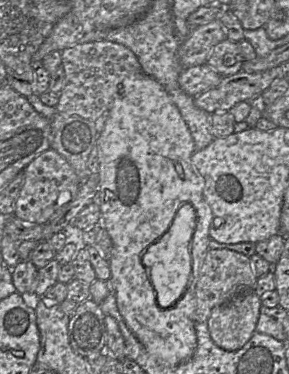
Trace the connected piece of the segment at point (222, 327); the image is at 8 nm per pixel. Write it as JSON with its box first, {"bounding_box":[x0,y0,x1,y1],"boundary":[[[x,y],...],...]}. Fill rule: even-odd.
{"bounding_box":[207,290,261,351],"boundary":[[[245,290],[213,308],[207,321],[212,340],[226,351],[241,349],[256,332],[261,306],[261,296]]]}

